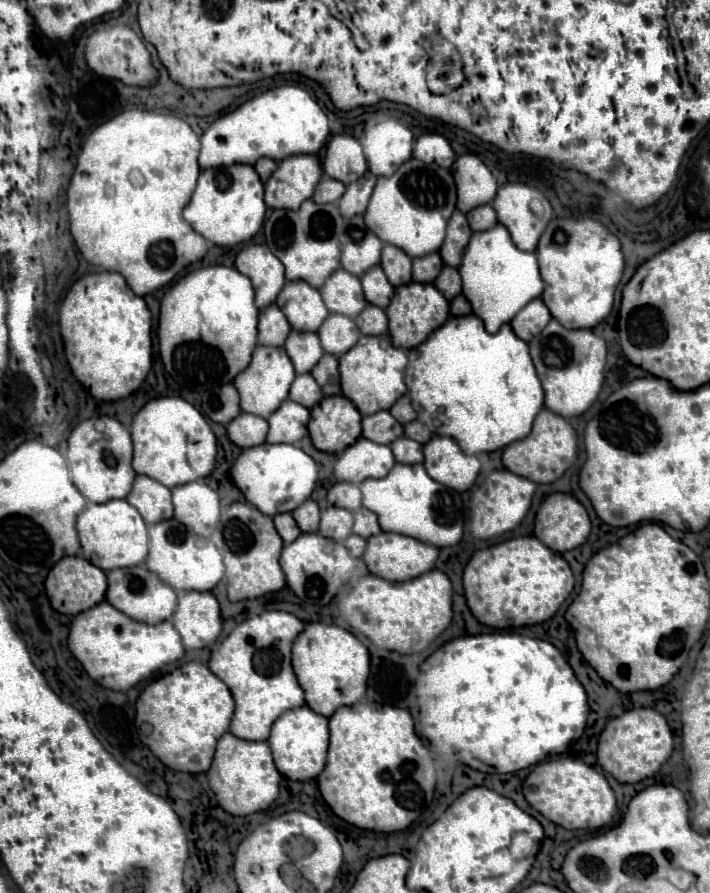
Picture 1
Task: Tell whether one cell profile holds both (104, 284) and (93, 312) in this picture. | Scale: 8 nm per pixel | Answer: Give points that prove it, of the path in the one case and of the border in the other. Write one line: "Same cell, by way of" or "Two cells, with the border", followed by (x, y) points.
Same cell, by way of (94, 305)

